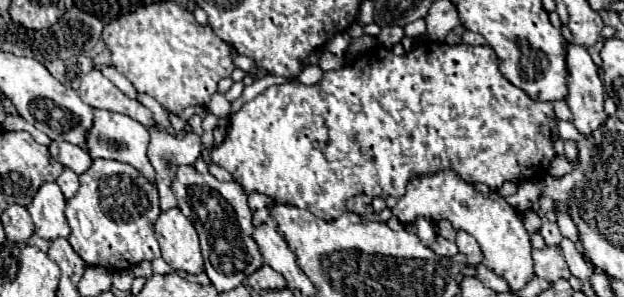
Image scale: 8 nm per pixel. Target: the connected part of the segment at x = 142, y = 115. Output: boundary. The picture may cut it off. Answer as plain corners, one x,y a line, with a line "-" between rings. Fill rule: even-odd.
93,68
89,74
83,76
83,82
81,82
81,88
79,88
79,96
81,96
81,100
85,104
89,104
93,108
127,114
127,116
135,118
137,122
141,122
147,128
157,126
157,122
153,118
153,112
149,108
145,108
139,100
125,96
97,68

